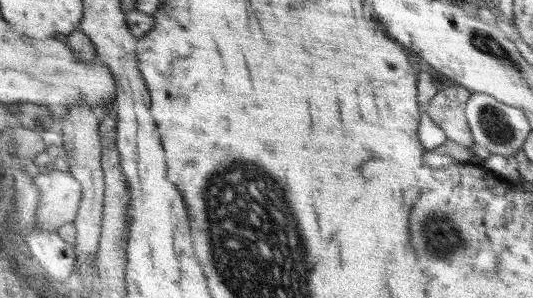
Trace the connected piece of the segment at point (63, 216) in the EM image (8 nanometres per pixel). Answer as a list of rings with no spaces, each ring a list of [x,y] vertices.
[[[53,168],[33,178],[38,190],[37,210],[33,221],[43,231],[57,231],[71,226],[82,199],[82,185],[70,173]]]

